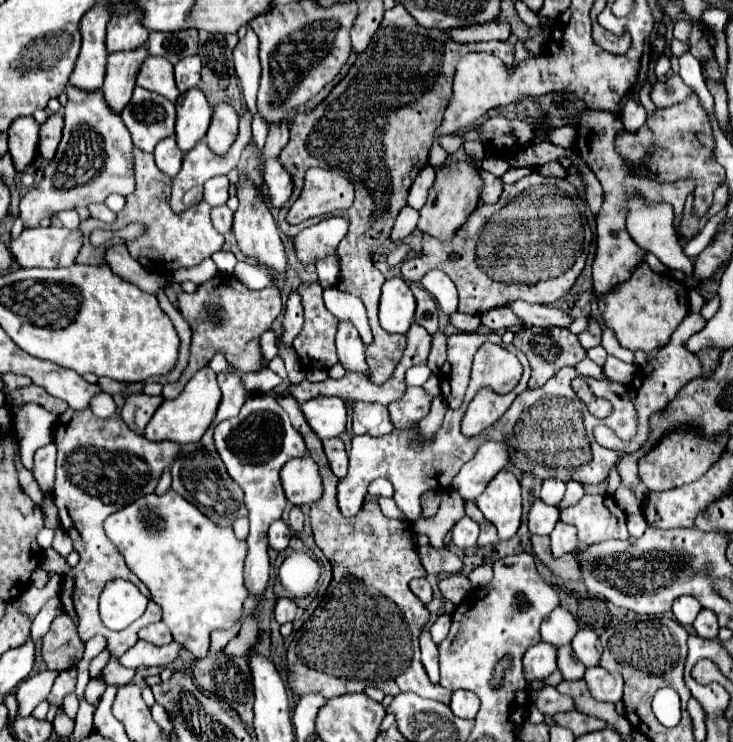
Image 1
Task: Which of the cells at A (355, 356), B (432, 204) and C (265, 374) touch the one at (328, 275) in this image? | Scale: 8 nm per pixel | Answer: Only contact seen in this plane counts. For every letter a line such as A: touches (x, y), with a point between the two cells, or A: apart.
A: apart
B: apart
C: apart

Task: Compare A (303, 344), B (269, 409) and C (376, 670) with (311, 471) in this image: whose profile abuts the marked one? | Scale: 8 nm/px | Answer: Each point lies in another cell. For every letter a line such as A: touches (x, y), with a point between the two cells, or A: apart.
A: apart
B: touches (279, 475)
C: touches (320, 476)

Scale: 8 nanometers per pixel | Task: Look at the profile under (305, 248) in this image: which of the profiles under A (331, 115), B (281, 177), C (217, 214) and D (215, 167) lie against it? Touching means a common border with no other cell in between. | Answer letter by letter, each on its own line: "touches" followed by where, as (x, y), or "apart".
A: touches (344, 235)
B: apart
C: apart
D: apart

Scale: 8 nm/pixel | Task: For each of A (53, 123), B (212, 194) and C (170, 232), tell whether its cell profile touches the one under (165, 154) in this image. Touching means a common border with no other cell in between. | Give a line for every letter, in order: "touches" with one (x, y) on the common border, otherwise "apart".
A: apart
B: apart
C: touches (159, 168)

